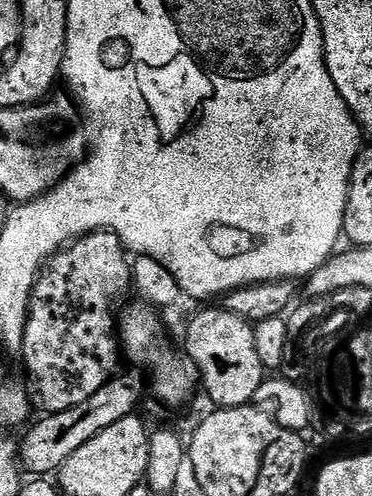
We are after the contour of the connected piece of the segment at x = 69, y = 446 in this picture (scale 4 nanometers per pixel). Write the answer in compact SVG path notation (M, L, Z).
M126 374L123 378L111 377L109 382L102 385L100 392L88 396L88 400L84 400L84 404L76 404L64 412L39 417L39 422L35 421L25 431L25 433L27 432L26 439L21 439L21 465L27 471L30 469L34 473L31 475L34 476L53 475L61 470L64 460L68 460L68 456L72 456L72 452L76 452L76 448L84 448L84 444L88 444L88 440L92 440L92 436L104 432L104 428L112 428L112 424L116 424L116 420L131 417L137 411L134 409L137 408L138 401L142 398L143 375L139 374Z

